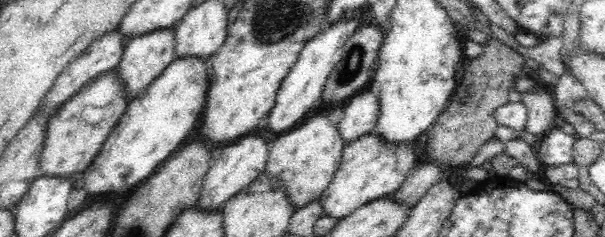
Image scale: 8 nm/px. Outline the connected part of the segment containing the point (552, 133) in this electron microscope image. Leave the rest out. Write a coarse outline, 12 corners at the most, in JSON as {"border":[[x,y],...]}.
{"border":[[560,119],[537,142],[544,165],[573,162],[576,138]]}

